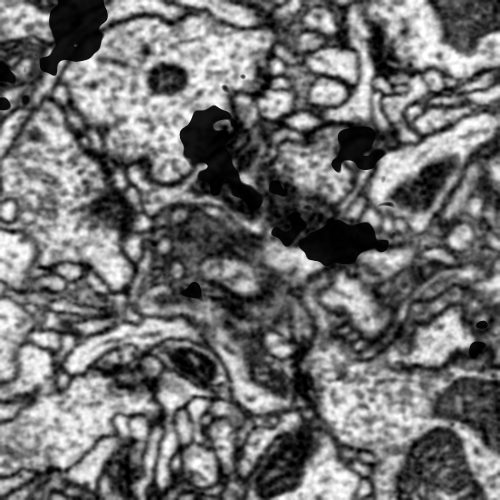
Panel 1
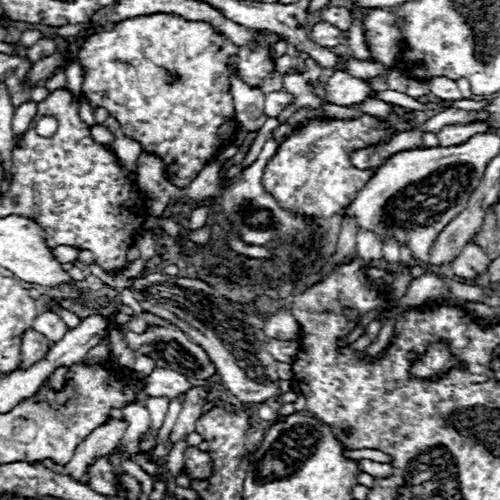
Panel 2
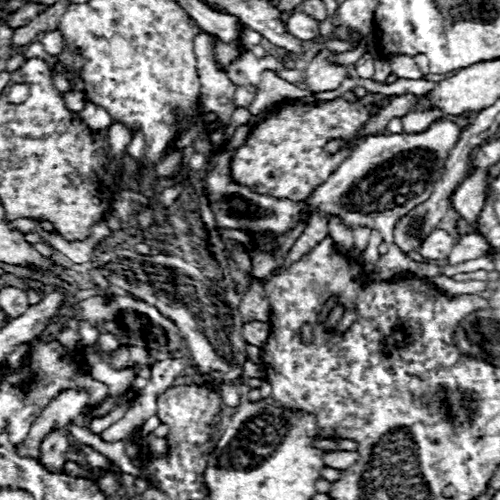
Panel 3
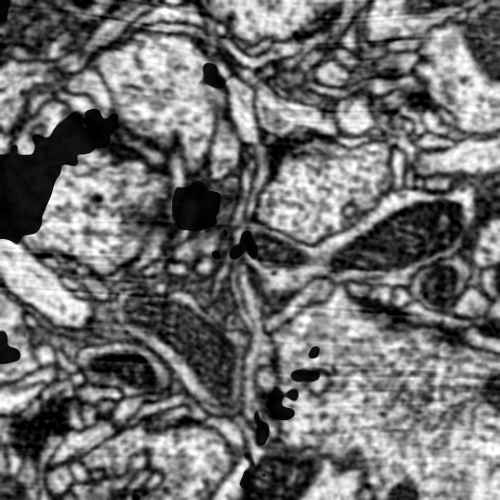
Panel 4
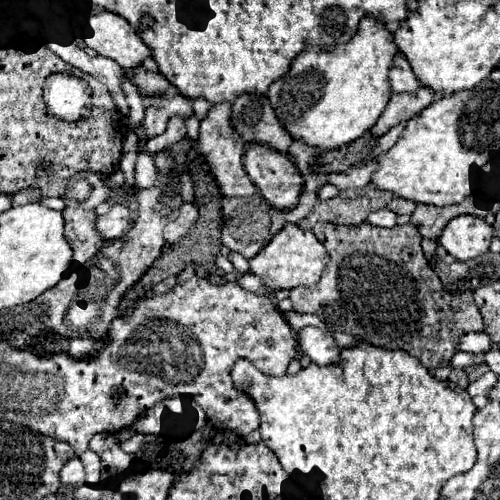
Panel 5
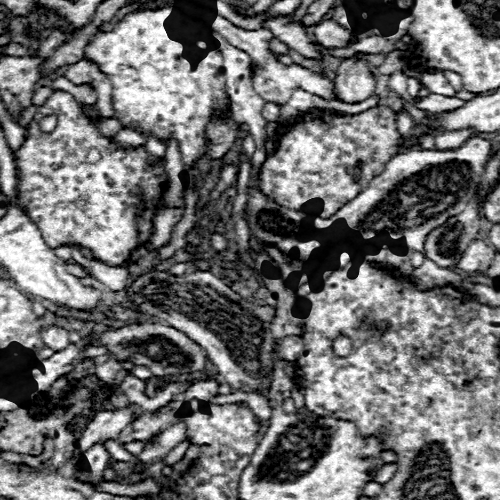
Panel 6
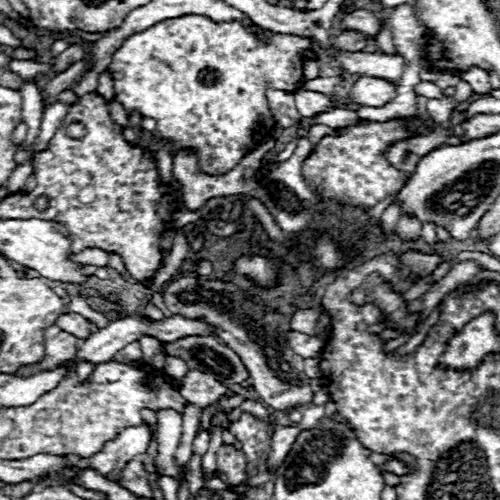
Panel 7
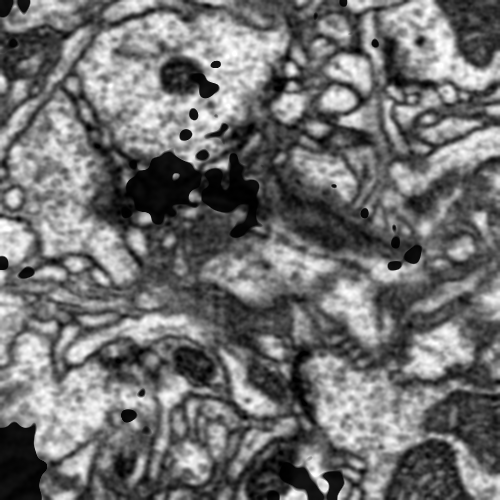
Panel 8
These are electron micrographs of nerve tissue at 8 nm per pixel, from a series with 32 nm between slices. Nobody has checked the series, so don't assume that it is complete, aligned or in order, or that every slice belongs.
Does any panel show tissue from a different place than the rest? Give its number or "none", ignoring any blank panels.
5

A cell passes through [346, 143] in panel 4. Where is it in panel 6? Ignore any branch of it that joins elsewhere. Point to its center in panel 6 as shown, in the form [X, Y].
[301, 102]

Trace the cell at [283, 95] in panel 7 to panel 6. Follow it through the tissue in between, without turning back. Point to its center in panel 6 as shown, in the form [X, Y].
[247, 107]

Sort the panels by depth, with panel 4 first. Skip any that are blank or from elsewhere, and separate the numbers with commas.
4, 6, 3, 2, 7, 1, 8

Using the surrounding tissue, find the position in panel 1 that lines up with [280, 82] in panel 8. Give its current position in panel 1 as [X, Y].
[267, 80]

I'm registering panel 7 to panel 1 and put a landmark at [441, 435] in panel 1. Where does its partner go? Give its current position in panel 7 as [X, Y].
[467, 448]

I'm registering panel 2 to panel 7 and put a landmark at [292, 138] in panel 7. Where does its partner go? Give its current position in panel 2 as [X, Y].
[258, 142]

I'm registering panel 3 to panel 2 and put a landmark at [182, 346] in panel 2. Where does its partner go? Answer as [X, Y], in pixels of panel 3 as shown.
[155, 321]

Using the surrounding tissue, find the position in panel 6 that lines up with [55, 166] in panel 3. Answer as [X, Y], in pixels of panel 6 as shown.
[92, 193]

